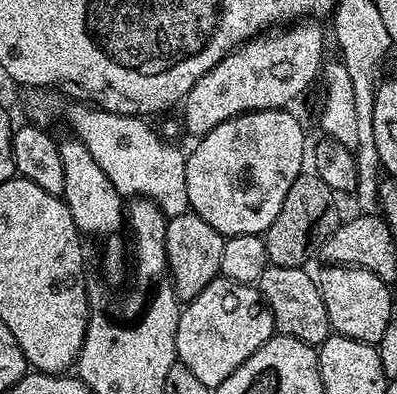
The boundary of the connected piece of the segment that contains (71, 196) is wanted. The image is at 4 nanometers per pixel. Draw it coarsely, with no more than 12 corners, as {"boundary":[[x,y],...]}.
{"boundary":[[62,139],[63,199],[86,237],[123,228],[123,196],[83,141]]}

